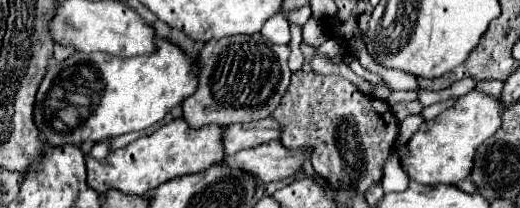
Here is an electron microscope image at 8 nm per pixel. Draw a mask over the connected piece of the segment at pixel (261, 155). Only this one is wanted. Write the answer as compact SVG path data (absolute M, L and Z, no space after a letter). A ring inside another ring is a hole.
M277 139L259 145L255 149L245 149L237 155L229 155L223 159L223 163L235 169L249 171L263 183L271 183L295 175L309 157L311 157L311 147L301 147L299 151L291 151L285 149L285 145L281 145L281 141Z

